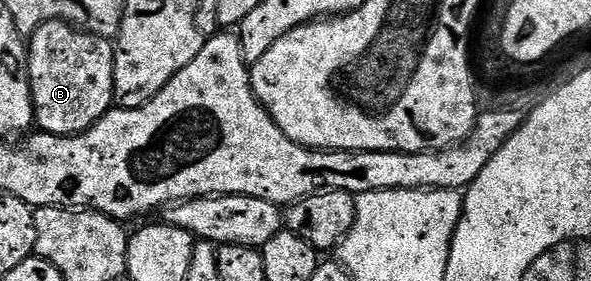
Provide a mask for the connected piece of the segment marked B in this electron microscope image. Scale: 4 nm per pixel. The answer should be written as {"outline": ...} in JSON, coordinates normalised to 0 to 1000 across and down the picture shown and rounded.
{"outline":[[[115,75],[69,82],[46,164],[59,445],[98,488],[122,488],[162,445],[195,374],[193,235],[195,164],[183,135],[144,117]]]}

